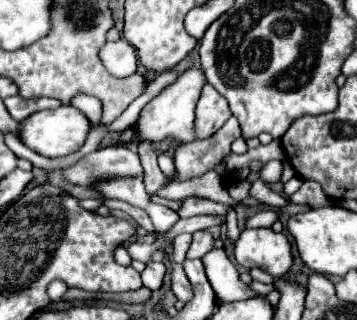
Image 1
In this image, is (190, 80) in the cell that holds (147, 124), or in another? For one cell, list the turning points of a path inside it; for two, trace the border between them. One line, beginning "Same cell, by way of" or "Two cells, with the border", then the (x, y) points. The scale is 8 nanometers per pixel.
Same cell, by way of (165, 106)

